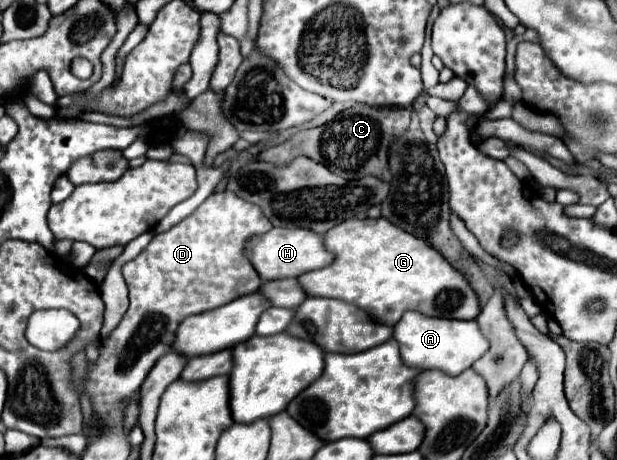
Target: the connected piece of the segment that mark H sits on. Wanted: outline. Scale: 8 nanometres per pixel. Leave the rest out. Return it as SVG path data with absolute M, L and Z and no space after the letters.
M273 228L267 234L255 236L245 246L245 256L261 276L261 280L279 280L279 278L297 278L303 272L327 266L333 256L325 250L323 238L311 230L295 228Z

